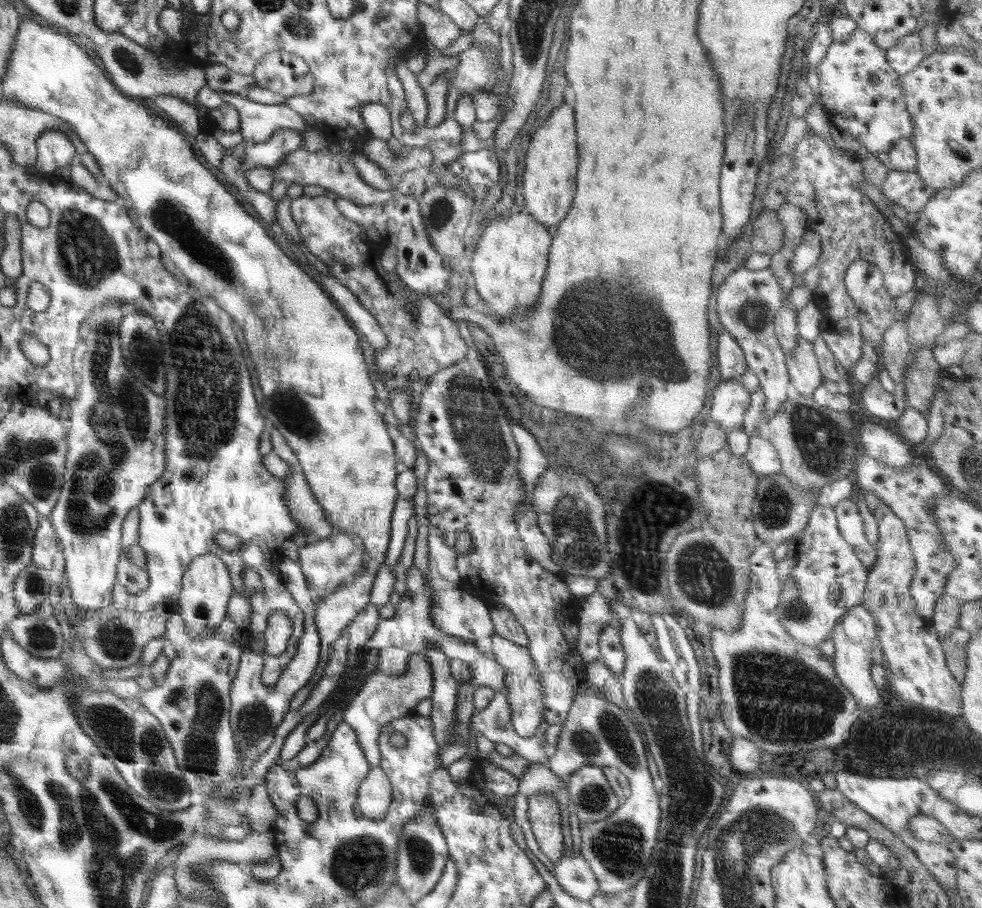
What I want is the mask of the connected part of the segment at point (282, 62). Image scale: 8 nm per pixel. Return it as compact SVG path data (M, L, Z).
M288 51L269 52L259 60L251 75L255 78L254 86L285 97L310 94L314 86L305 60Z

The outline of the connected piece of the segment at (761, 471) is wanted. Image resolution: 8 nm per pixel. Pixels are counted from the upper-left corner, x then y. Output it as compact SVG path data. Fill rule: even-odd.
M766 436L750 437L750 447L743 454L748 466L759 476L781 472L781 462L774 446Z

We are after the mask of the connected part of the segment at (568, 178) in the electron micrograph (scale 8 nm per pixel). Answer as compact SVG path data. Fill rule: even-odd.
M560 104L542 122L538 132L530 139L525 156L524 190L525 212L532 215L540 224L553 231L568 214L574 200L578 170L578 148L576 148L576 124L574 110L568 104Z

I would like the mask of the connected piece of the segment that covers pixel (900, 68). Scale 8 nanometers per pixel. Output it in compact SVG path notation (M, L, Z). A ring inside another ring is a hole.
M918 32L904 36L895 45L892 45L892 48L887 48L885 51L887 63L899 75L906 74L916 68L926 56Z

